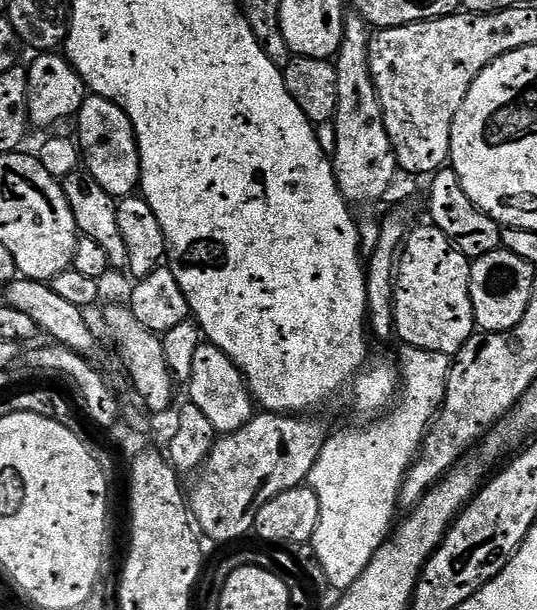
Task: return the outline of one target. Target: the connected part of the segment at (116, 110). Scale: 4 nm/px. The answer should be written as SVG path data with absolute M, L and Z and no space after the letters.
M91 94L78 105L79 136L77 144L81 149L82 159L87 160L86 171L100 184L112 186L127 175L139 171L139 151L135 141L135 131L122 103L116 102L106 94Z

